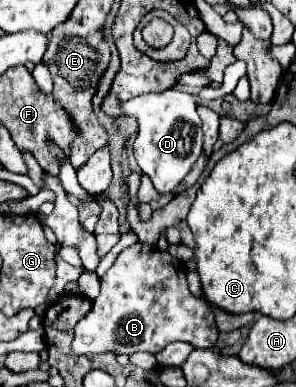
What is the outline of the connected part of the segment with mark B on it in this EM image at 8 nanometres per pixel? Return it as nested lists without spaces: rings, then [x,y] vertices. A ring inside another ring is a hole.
[[[136,243],[128,249],[124,249],[116,263],[106,271],[102,277],[102,293],[92,303],[92,309],[86,317],[82,317],[74,329],[74,343],[72,349],[78,355],[86,353],[126,353],[132,355],[136,351],[146,353],[158,353],[166,345],[174,341],[186,341],[194,345],[196,349],[214,347],[218,339],[218,329],[214,323],[214,311],[202,297],[194,297],[186,283],[186,269],[184,263],[172,257],[168,251],[142,247],[142,243]]]

